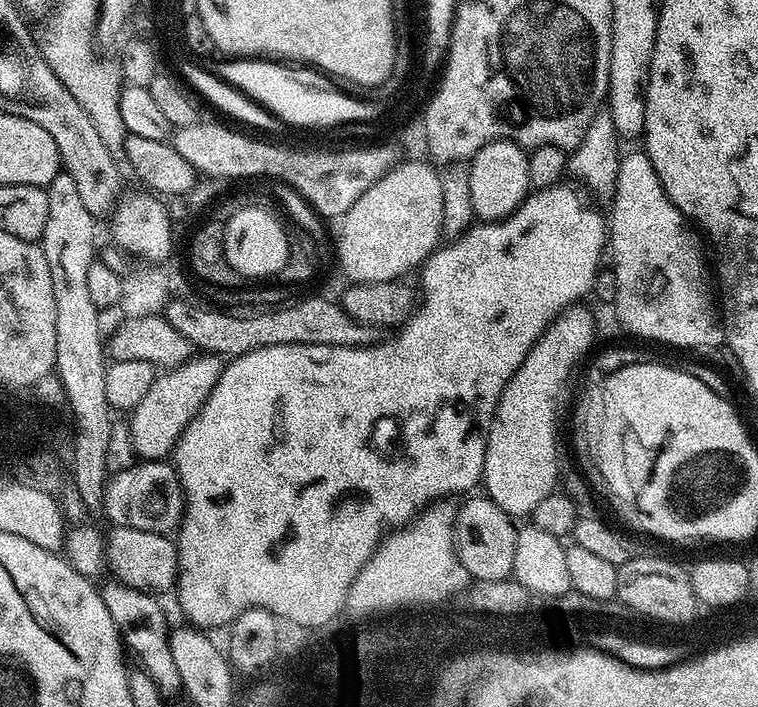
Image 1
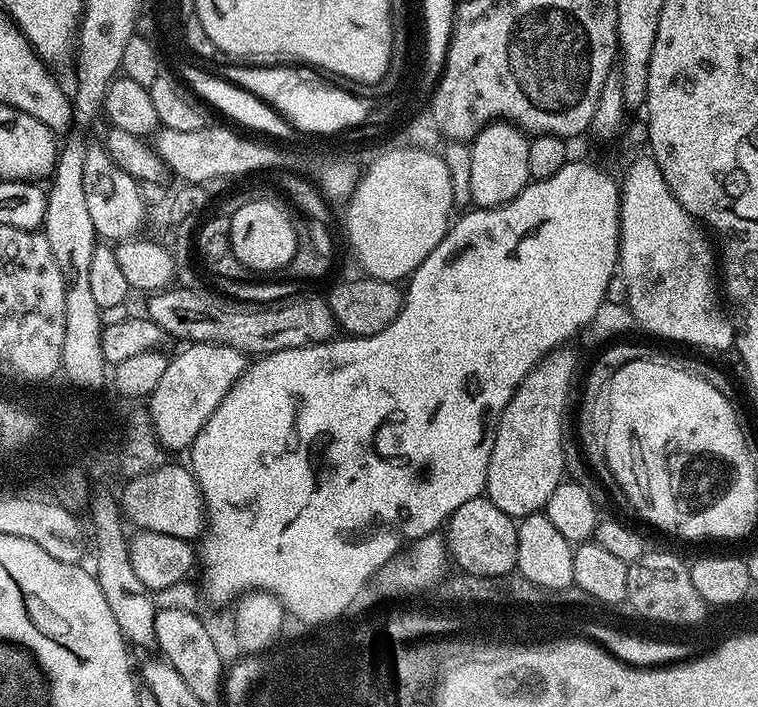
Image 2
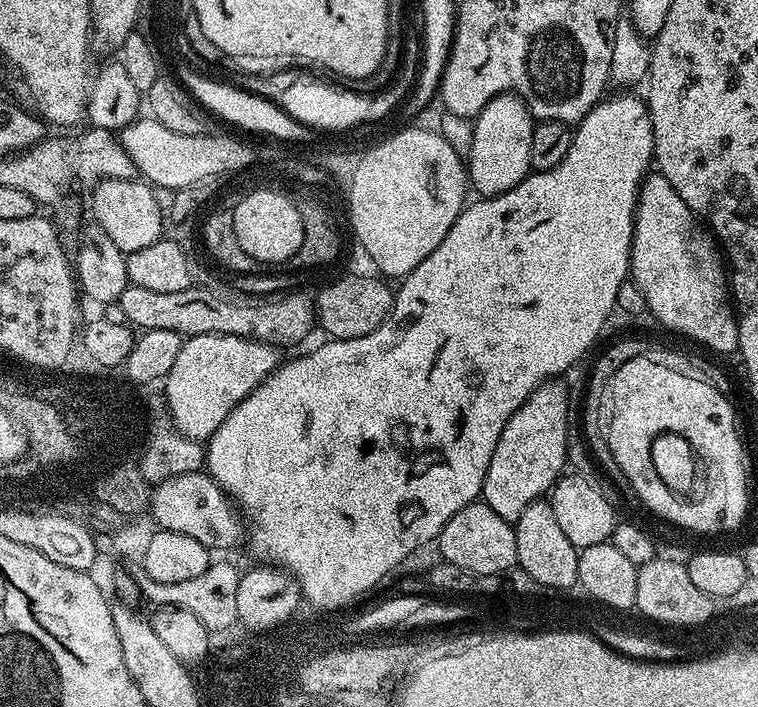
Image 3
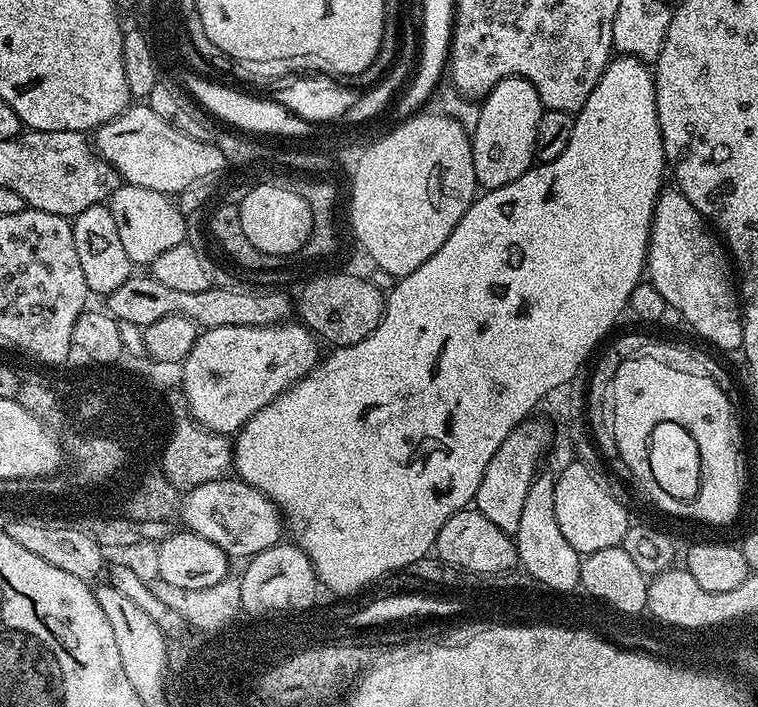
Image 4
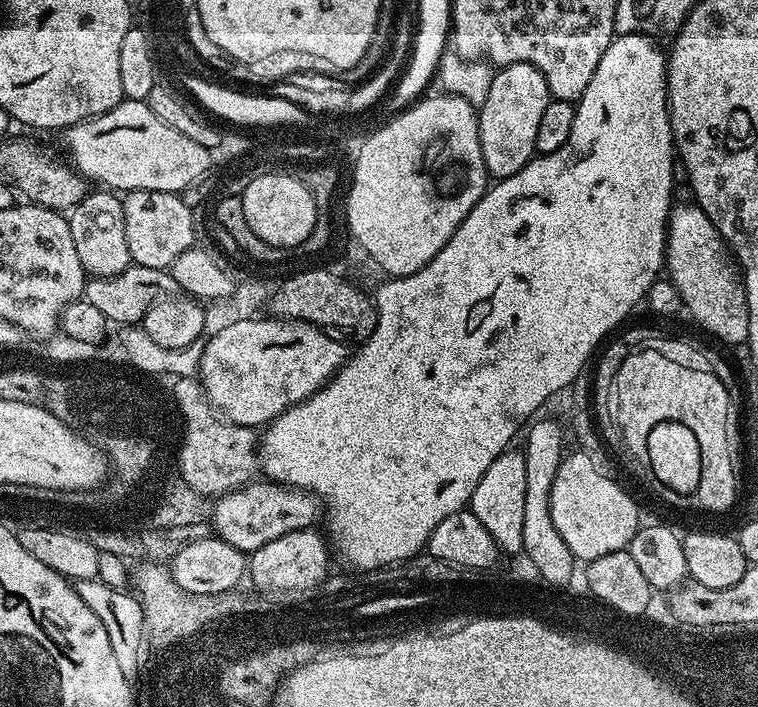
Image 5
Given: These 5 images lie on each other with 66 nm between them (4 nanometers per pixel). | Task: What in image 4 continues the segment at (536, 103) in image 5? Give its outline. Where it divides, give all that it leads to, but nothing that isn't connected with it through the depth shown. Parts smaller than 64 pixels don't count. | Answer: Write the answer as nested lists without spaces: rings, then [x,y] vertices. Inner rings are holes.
[[[524,76],[502,78],[483,97],[475,113],[476,129],[470,132],[474,154],[474,174],[481,189],[501,188],[526,174],[534,164],[534,134],[538,130],[544,104],[535,86]]]

